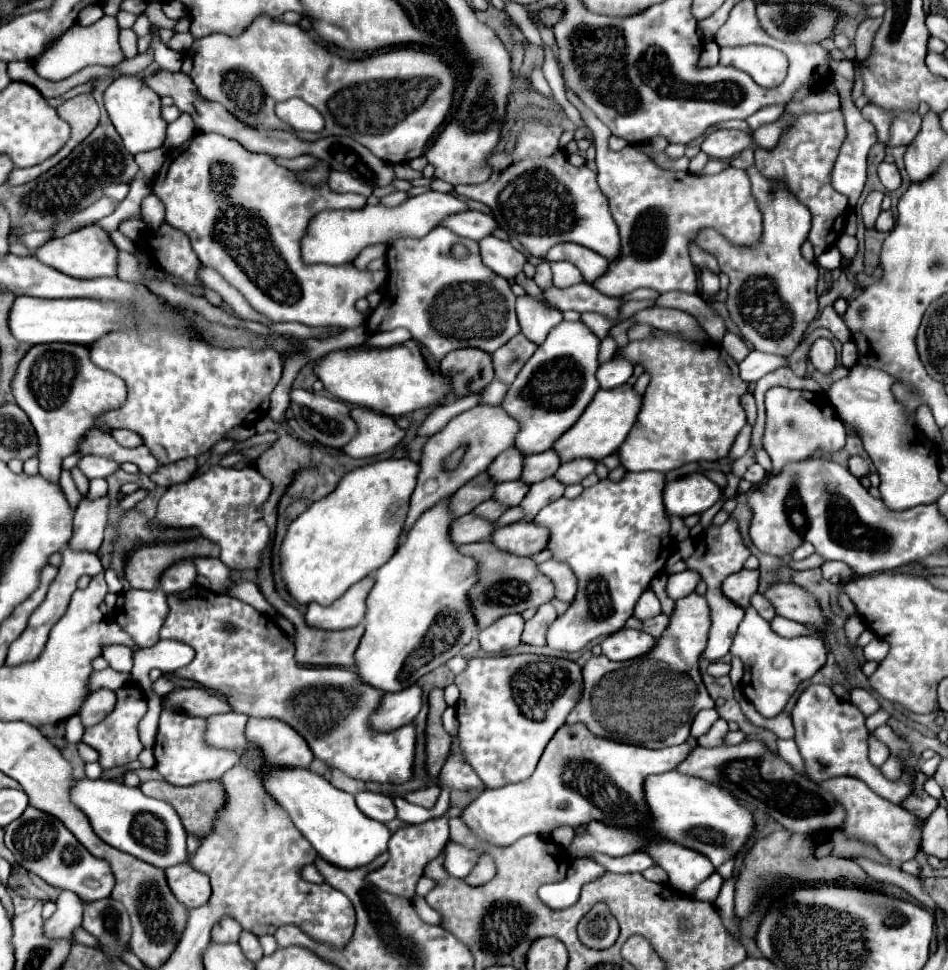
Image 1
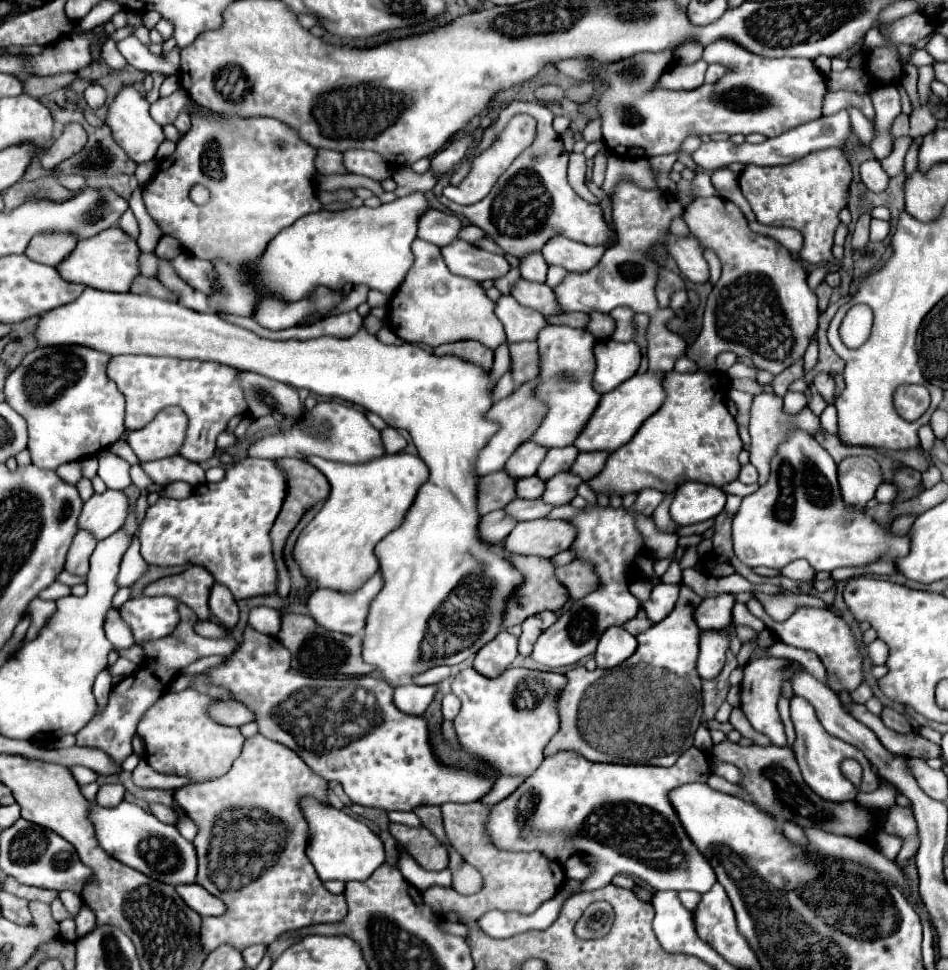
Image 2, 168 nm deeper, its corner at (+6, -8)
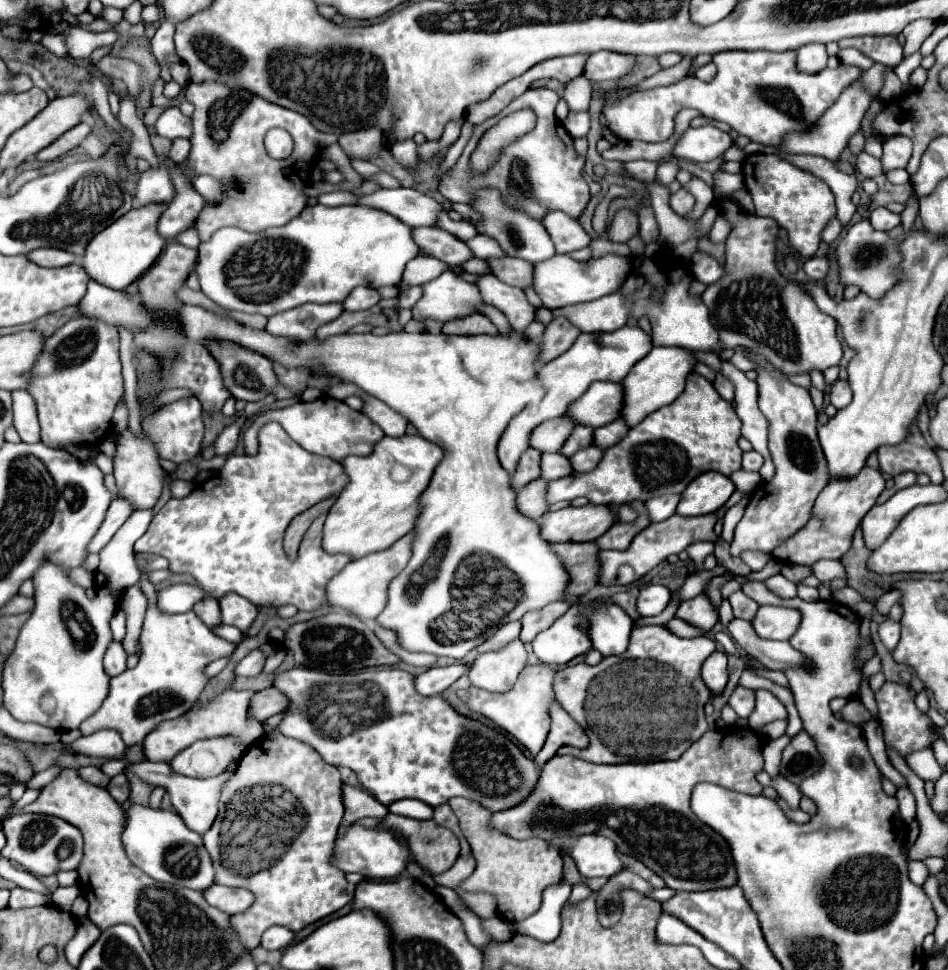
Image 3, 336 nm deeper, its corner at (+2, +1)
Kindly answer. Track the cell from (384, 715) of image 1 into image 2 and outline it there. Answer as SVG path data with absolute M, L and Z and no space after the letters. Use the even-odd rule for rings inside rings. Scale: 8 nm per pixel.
M415 683L399 685L395 689L395 705L403 713L423 715L425 709L429 707L429 703L433 701L437 689L439 689L439 685L429 685L429 687L421 687L421 685L415 685Z

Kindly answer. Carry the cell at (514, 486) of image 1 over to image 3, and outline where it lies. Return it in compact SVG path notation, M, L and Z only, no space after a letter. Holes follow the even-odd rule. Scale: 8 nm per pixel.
M543 454L541 458L541 478L545 482L551 480L559 480L571 474L571 464L569 458L561 456L561 454Z

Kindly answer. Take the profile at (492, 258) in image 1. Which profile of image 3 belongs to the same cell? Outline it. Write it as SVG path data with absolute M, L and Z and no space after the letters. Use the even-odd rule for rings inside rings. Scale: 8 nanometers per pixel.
M415 228L413 240L417 242L419 248L427 250L431 256L439 258L441 262L445 262L449 266L459 268L467 260L475 258L463 240L459 240L457 236L453 236L441 228Z

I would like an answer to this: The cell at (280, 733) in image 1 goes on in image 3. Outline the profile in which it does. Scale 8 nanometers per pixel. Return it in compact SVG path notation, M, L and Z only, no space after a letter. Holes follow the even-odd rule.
M277 732L261 736L255 744L251 744L241 756L235 774L223 784L219 814L213 826L203 834L203 842L213 860L215 884L247 888L255 894L251 908L229 918L229 926L235 930L239 942L247 950L257 948L261 934L271 926L285 926L297 932L307 924L323 920L325 916L341 910L353 900L355 886L345 880L345 874L339 868L329 864L333 840L345 812L341 788L343 782L335 766L323 762L323 758L311 746Z

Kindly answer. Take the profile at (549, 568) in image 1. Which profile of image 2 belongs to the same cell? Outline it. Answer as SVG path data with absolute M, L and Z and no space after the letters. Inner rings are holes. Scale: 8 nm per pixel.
M575 559L565 567L557 567L555 575L569 589L571 599L581 599L599 587L599 577L593 571L593 565L583 559Z

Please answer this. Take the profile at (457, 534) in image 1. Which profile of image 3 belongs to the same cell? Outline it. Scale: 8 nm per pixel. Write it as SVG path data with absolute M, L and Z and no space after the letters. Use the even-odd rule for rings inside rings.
M541 478L533 480L533 484L527 484L525 488L521 488L521 492L517 492L517 500L515 500L517 510L531 520L539 520L547 512L545 488L547 488L547 482Z

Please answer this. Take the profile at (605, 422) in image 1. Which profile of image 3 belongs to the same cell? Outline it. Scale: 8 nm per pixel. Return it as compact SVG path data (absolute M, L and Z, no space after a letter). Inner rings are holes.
M655 346L639 364L621 380L623 386L623 408L619 418L625 420L629 428L641 422L651 412L659 410L661 406L671 404L685 388L685 378L693 370L695 358L689 350L683 348L669 348L669 346Z

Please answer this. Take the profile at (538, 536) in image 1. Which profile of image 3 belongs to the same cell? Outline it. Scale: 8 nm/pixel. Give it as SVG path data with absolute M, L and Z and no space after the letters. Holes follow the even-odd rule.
M593 504L583 508L567 506L563 510L545 512L539 520L539 530L541 530L541 538L547 542L591 542L599 538L603 532L607 532L613 522L615 518L607 506L593 506Z

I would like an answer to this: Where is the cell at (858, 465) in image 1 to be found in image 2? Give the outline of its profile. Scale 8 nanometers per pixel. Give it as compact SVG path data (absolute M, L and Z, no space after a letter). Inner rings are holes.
M847 457L841 461L839 485L841 497L847 505L865 509L867 501L875 497L875 489L883 483L881 467L871 457Z

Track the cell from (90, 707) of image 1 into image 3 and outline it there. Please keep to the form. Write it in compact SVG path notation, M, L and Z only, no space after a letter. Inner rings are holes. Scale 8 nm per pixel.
M111 642L111 644L109 644L109 650L107 650L107 654L105 654L105 660L103 660L103 666L105 666L107 676L117 676L117 674L121 674L121 672L127 668L127 666L125 666L125 658L127 658L127 654L125 654L123 646L121 646L119 642Z

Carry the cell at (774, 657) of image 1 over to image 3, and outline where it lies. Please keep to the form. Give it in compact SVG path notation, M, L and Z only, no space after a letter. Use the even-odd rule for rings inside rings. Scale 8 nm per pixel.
M755 690L755 710L749 716L751 730L759 730L769 722L785 720L785 718L787 718L785 706L769 690Z

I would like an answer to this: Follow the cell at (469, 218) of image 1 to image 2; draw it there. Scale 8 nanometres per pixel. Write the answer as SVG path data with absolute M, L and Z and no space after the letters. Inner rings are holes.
M429 207L417 221L417 237L437 247L445 247L451 241L455 241L459 229L461 229L459 217L455 217L453 213L437 211L433 207Z

